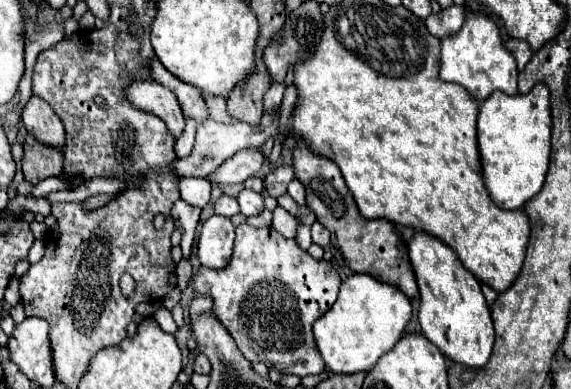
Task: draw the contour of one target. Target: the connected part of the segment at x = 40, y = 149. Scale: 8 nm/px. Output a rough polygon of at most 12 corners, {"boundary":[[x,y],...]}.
{"boundary":[[30,134],[24,142],[24,180],[60,176],[64,156]]}

